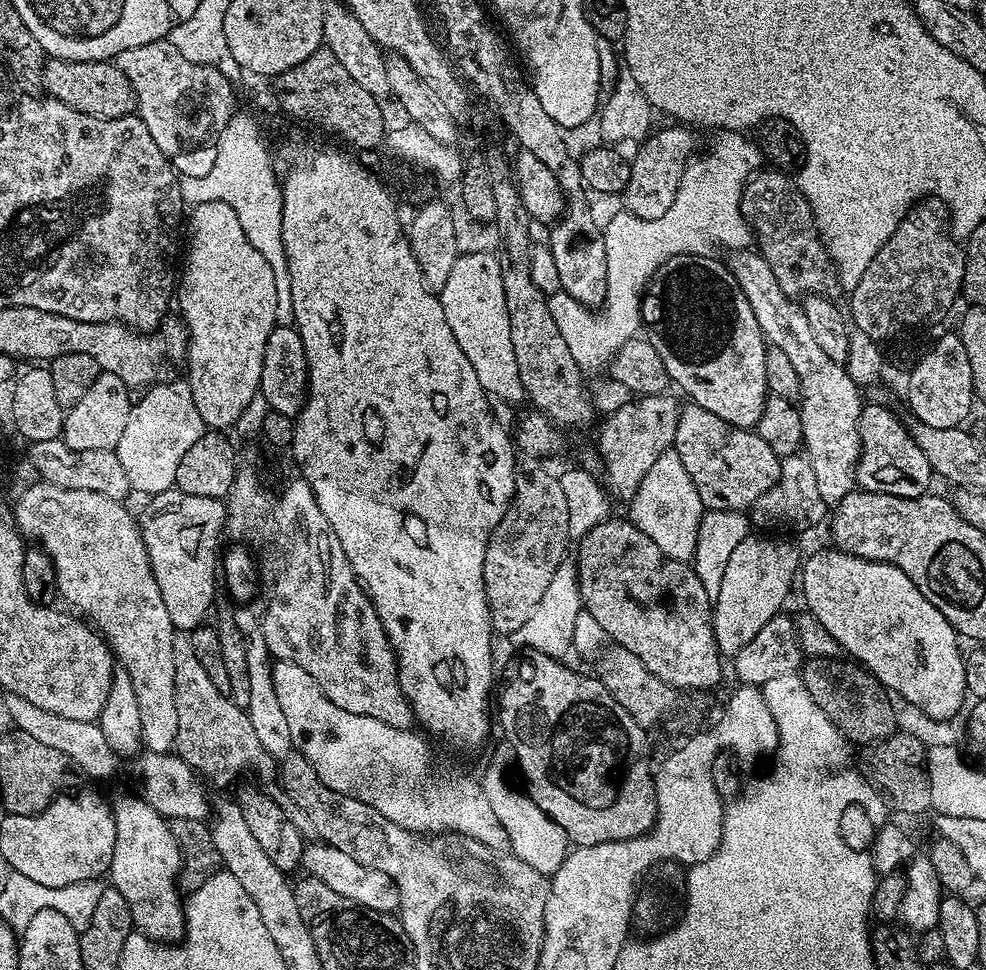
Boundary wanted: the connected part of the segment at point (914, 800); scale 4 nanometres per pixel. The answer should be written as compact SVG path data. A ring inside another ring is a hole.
M895 731L884 740L869 744L859 753L858 764L865 779L886 797L887 803L900 812L916 816L931 809L930 782L925 771L925 746L910 734Z

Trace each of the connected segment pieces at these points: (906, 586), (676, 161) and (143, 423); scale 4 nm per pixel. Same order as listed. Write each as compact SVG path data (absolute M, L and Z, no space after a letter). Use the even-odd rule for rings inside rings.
M829 546L826 550L818 550L803 561L800 568L800 584L802 580L802 594L806 602L805 607L812 616L818 618L818 622L825 627L834 640L840 644L841 649L857 663L868 669L877 681L884 688L887 688L893 695L906 698L914 706L918 706L923 713L935 720L946 720L953 716L954 713L963 709L964 698L966 699L967 691L965 684L965 657L963 651L960 652L958 634L947 622L945 616L936 606L934 606L923 594L914 586L910 578L903 574L893 564L878 563L876 560L862 559L860 556L850 555L849 552L843 552L840 549Z
M672 126L664 128L661 132L653 131L639 145L636 157L630 160L630 178L622 193L623 207L627 211L642 219L661 218L674 202L678 195L678 186L682 174L688 169L689 160L693 159L696 148L696 136L691 127Z
M183 379L153 384L135 401L130 419L118 446L114 449L126 470L126 478L133 489L147 494L167 492L175 485L175 475L182 456L194 442L202 438L206 425L198 406L194 404L190 386Z

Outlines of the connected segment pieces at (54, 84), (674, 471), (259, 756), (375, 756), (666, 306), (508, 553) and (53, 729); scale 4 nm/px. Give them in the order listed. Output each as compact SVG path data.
M49 59L44 65L43 91L58 102L66 102L70 110L78 110L78 114L90 114L90 118L122 118L131 116L137 111L134 86L130 86L130 78L118 70L115 62L106 60L57 60Z
M675 450L661 454L650 466L646 478L642 478L640 488L630 501L632 523L646 534L646 538L654 538L658 550L675 560L691 561L696 552L700 520L704 517L704 503L698 498L698 490L694 490L694 482L690 482L690 474L686 474L686 466L682 466L682 458L678 458Z
M178 634L174 638L174 682L176 683L176 705L178 706L178 734L176 742L178 754L191 766L201 777L206 776L216 784L228 784L231 780L236 780L243 774L244 768L256 772L256 776L261 785L276 784L278 780L275 772L276 764L270 753L264 749L264 744L260 741L260 736L256 733L256 728L252 725L252 720L247 715L245 709L238 707L232 701L232 697L226 697L219 691L213 679L206 672L202 662L194 654L189 637Z
M276 660L272 668L272 692L276 695L276 704L280 707L280 712L284 715L284 724L288 727L288 736L292 739L292 744L297 748L299 755L310 762L310 766L316 771L316 777L328 787L332 792L341 792L347 796L358 798L362 802L366 802L366 806L370 806L374 810L378 810L378 814L382 814L382 818L386 818L390 822L394 822L398 826L402 826L408 832L417 834L439 834L442 832L457 832L463 836L474 838L478 842L482 842L488 848L492 848L498 854L504 854L509 851L508 839L506 838L506 830L502 830L502 822L498 822L494 810L490 806L490 802L486 798L481 781L476 780L472 776L463 776L460 772L443 772L440 768L432 765L432 752L428 749L429 741L416 733L416 730L406 728L395 728L394 726L386 726L386 722L378 722L378 718L366 718L362 714L350 714L350 710L342 710L342 706L334 706L334 702L330 702L330 698L326 698L324 691L318 686L318 682L314 682L314 678L310 678L310 674L306 674L306 670L302 670L302 666L298 666L289 660Z
M701 254L698 256L672 256L668 261L662 262L651 276L647 288L643 291L641 321L652 327L653 334L651 333L650 339L659 357L662 358L662 364L666 368L669 381L673 385L677 384L688 395L687 399L691 403L702 406L702 410L706 410L710 414L718 414L718 418L722 418L722 422L730 422L739 428L755 429L756 423L762 418L764 401L769 395L766 386L766 354L768 348L762 330L758 326L758 318L754 318L754 310L750 310L750 302L746 298L746 294L736 284L736 279L732 277L731 267L725 261L723 264L722 261L715 260L712 254Z
M536 468L525 476L517 475L510 506L492 531L483 559L483 582L491 608L492 629L497 635L512 636L522 628L567 557L564 555L570 544L569 515L559 480L559 475L551 476L544 468Z
M4 692L4 708L8 716L13 720L15 727L21 732L30 734L30 738L52 747L53 750L66 754L70 762L74 762L81 773L93 776L96 780L104 780L116 772L118 757L112 751L110 742L106 742L106 734L102 734L99 723L95 720L90 722L74 722L74 718L62 718L62 714L50 714L50 710L42 710L42 706L34 706L34 702L26 702L13 692Z

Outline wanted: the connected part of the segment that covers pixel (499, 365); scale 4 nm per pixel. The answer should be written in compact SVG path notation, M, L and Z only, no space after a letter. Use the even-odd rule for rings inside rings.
M488 252L461 253L441 291L438 293L446 322L463 354L474 367L485 392L493 399L521 402L525 399L520 371L514 358L508 315L505 310L505 287L502 286L503 265Z

